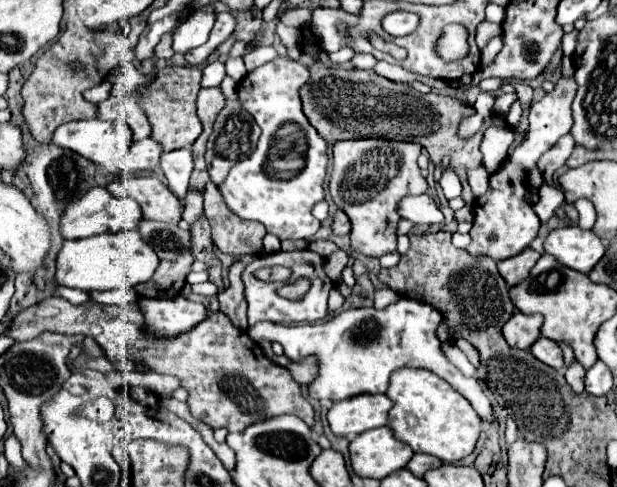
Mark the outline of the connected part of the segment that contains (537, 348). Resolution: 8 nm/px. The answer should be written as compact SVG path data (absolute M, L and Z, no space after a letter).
M540 336L540 338L530 346L530 352L532 352L540 362L544 362L544 364L556 368L556 370L560 370L560 368L564 366L564 362L562 362L562 350L560 350L560 346L558 346L556 342L552 342L550 338Z

